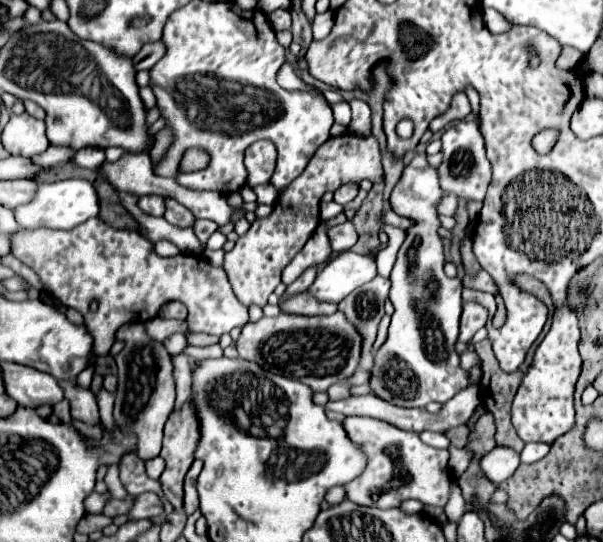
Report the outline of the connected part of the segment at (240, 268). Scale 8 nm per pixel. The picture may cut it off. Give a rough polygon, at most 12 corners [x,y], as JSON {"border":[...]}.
{"border":[[375,136],[323,142],[225,254],[235,296],[267,304],[347,182],[383,182]]}

